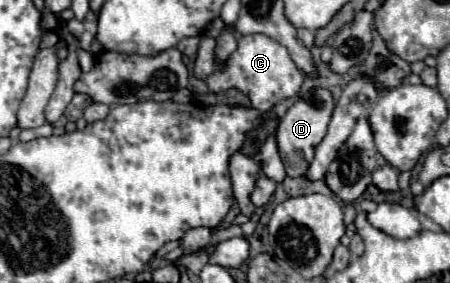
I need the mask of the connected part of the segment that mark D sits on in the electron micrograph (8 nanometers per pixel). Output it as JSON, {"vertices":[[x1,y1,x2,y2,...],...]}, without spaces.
{"vertices":[[317,88,317,90,309,92,307,96,299,98,287,110,287,114,281,118,281,122,277,126,277,132,275,132,275,140,277,140,277,148,279,148,281,160,285,164,287,176,295,178,295,176,303,176,305,174,305,170,309,168,309,164,313,160,313,154,315,154,317,144,327,134,327,124,331,120,333,108,335,108,335,102,333,102,331,92,329,90,323,90,323,88]]}

